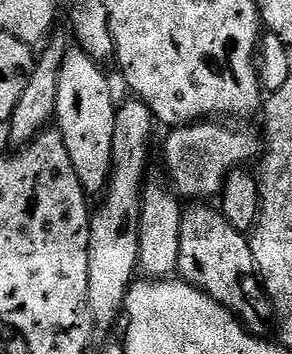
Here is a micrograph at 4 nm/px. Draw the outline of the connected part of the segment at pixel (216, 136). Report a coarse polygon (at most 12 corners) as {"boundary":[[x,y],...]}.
{"boundary":[[229,124],[171,132],[166,169],[183,198],[217,198],[259,152]]}

